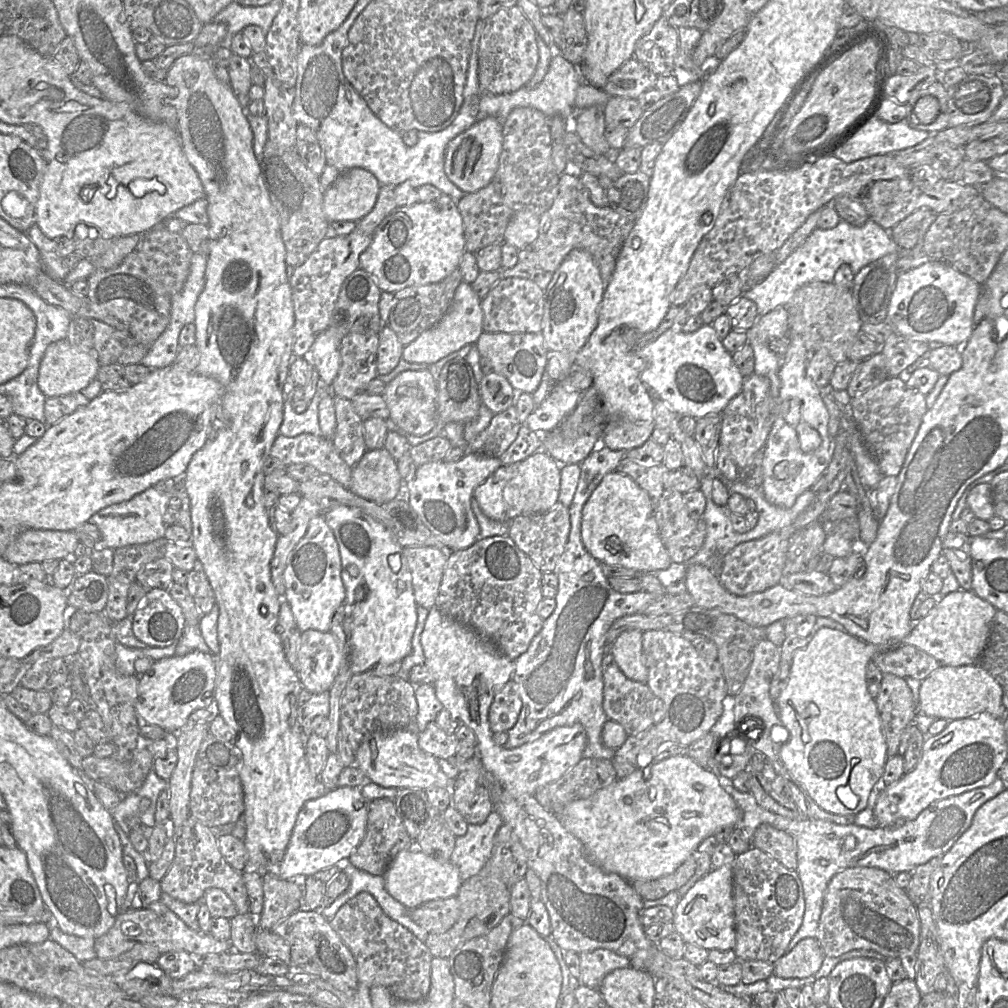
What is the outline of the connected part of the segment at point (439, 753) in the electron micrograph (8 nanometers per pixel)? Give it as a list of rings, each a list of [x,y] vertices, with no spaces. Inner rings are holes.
[[[430,722],[424,731],[418,733],[420,748],[438,761],[446,761],[457,754],[459,739],[455,734],[446,734],[436,723]]]

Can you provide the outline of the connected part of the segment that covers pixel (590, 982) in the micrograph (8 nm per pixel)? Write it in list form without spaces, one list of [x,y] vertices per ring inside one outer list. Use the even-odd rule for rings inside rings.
[[[608,949],[580,953],[581,977],[579,983],[599,989],[604,977],[615,969],[631,966],[630,959]]]

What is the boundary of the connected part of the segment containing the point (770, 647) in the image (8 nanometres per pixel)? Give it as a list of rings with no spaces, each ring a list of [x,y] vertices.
[[[764,639],[757,643],[753,650],[753,658],[749,668],[749,673],[744,681],[741,690],[734,696],[733,714],[735,730],[739,730],[740,722],[743,718],[756,718],[755,721],[762,727],[762,732],[758,737],[748,740],[755,751],[760,751],[770,760],[776,775],[784,775],[784,779],[790,780],[799,790],[803,786],[795,780],[785,768],[779,754],[780,747],[789,740],[789,732],[782,724],[776,703],[770,696],[770,684],[777,674],[780,665],[780,649],[771,641]]]

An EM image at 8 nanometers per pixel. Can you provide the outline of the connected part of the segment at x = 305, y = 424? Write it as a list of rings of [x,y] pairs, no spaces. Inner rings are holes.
[[[320,378],[317,384],[317,391],[303,413],[296,413],[291,403],[284,400],[283,419],[278,434],[286,437],[295,437],[303,433],[309,433],[323,437],[319,426],[318,408],[321,399],[328,394],[333,395],[332,386],[325,384]]]

